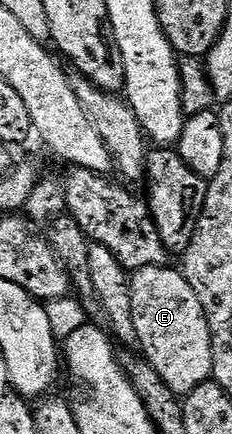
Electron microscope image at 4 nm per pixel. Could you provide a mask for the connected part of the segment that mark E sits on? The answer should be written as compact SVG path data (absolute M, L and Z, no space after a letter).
M172 265L148 266L147 268L139 268L132 271L129 283L131 284L131 316L135 320L135 332L137 333L137 346L142 350L144 361L151 364L151 368L155 368L155 372L159 372L159 376L163 376L163 382L171 388L171 392L178 396L184 396L195 392L195 388L199 388L199 384L210 381L213 377L213 341L211 340L211 332L207 324L207 316L203 312L203 304L199 304L199 296L195 296L195 288L191 288L191 284L185 278L184 273L180 269L172 270Z

